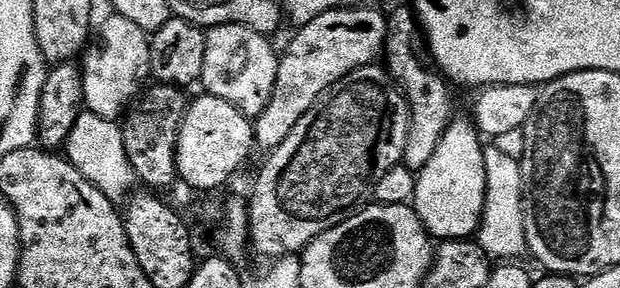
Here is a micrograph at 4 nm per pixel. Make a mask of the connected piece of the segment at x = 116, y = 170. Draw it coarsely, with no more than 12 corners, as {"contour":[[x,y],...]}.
{"contour":[[88,110],[63,150],[107,199],[128,199],[137,179],[122,127]]}

